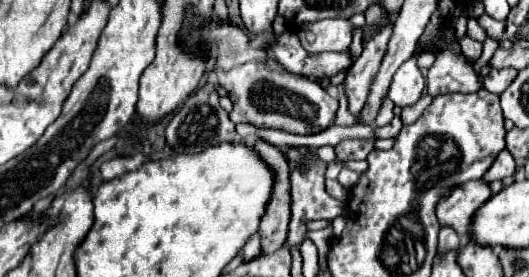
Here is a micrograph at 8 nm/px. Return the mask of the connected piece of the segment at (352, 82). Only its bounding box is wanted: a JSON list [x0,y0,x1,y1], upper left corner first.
[343,25,393,115]

